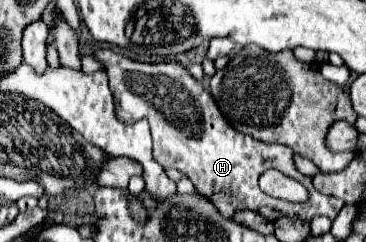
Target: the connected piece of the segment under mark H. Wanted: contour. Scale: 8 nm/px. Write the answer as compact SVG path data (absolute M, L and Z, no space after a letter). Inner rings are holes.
M96 51L94 57L106 67L110 77L118 119L128 125L146 119L152 133L154 159L162 167L174 167L184 173L198 193L210 199L224 217L232 217L236 211L256 211L268 221L280 217L310 221L316 215L336 219L338 211L346 205L342 199L318 193L312 185L312 177L296 171L290 147L260 143L232 129L210 91L180 63L138 63L114 51ZM270 167L300 181L310 191L310 199L306 203L288 203L264 195L258 187L258 179Z

